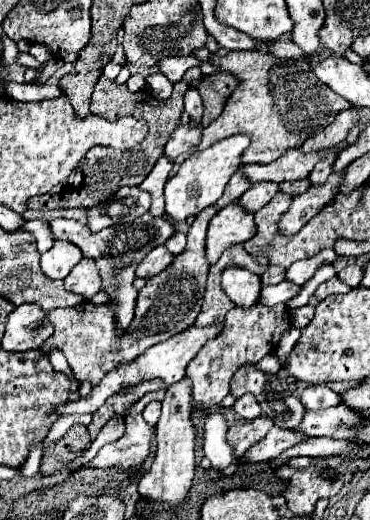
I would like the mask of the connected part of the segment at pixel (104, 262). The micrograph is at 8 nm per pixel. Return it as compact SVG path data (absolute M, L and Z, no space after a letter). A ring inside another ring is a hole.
M146 212L132 222L114 224L98 234L92 234L86 224L80 224L76 220L50 220L48 226L54 234L54 240L68 240L76 244L84 256L96 258L98 270L102 274L102 290L108 292L110 304L116 304L116 320L120 330L126 330L128 322L132 320L132 310L138 294L138 290L132 286L132 280L136 278L134 270L150 250L154 250L158 244L164 244L168 238L172 238L172 234L176 232L172 222L168 222L164 216L154 218Z

